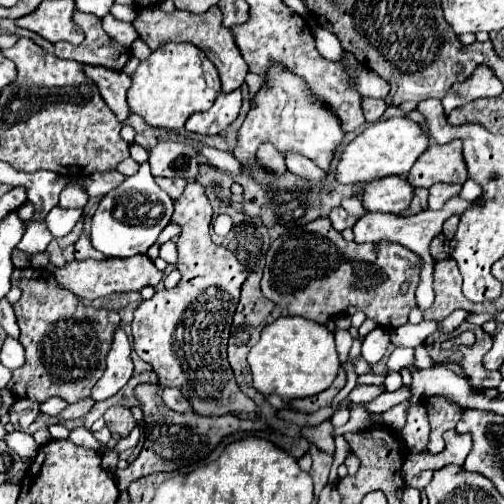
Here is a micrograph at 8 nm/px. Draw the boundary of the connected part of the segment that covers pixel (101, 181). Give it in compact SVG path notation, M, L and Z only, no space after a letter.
M106 171L106 173L94 173L90 177L82 177L84 187L88 189L90 197L104 197L108 191L118 187L126 177L118 171Z

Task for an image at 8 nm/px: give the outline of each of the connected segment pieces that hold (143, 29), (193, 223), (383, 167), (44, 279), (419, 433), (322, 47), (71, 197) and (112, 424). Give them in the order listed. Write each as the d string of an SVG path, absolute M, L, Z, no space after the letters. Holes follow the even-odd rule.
M216 5L200 15L188 13L188 11L162 13L162 11L156 11L156 7L154 9L138 9L138 15L134 19L134 27L152 51L168 41L186 41L186 43L194 43L196 47L200 47L206 53L206 57L216 65L224 93L230 93L244 83L244 75L248 73L248 65L244 63L240 49L234 45L232 29L222 25L222 13Z
M188 181L182 197L174 201L172 215L172 223L180 225L182 229L176 243L178 271L182 273L182 279L174 289L156 291L152 299L142 301L140 307L134 311L132 347L144 361L154 367L162 385L180 389L192 387L182 391L190 399L194 413L250 413L256 409L256 403L240 391L226 359L230 325L240 299L240 287L248 277L248 271L238 263L234 253L212 243L210 219L212 205L204 195L202 185L198 185L196 181ZM144 315L150 315L146 327Z
M392 117L386 121L376 121L368 125L342 153L336 167L336 179L340 183L370 183L388 175L408 175L416 159L428 149L430 135L424 127L408 117Z
M34 267L14 269L12 287L18 287L22 291L22 297L14 303L14 313L20 327L18 341L26 349L26 363L20 369L12 371L12 381L8 383L8 389L22 399L62 397L68 403L74 403L78 399L90 397L92 387L106 369L106 355L110 351L110 341L114 339L114 329L118 329L120 315L116 311L84 305L78 297L74 297L74 293L56 285L54 275L44 269L34 269Z
M414 405L408 411L408 417L404 429L402 429L402 439L406 441L406 447L410 453L426 453L430 434L430 425L426 417L426 407L424 405Z
M320 25L312 27L314 39L316 39L316 49L332 61L340 61L342 59L342 45L338 43L338 37L334 37L334 33L330 33L328 29L322 29Z
M68 183L62 193L60 193L60 205L70 209L70 207L84 207L88 203L88 197L86 193L82 193L82 185L78 183Z
M110 407L106 413L104 413L104 419L106 419L106 425L112 433L120 435L120 437L128 437L130 431L134 427L138 427L132 411L128 407Z

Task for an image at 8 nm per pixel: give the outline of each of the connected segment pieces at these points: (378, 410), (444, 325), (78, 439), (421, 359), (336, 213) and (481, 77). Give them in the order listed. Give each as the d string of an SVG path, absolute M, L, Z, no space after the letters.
M402 386L394 392L383 392L377 398L369 403L365 403L367 409L374 414L381 414L384 411L402 403L410 397L408 387Z
M456 309L450 317L446 317L444 321L440 321L440 331L444 331L444 333L454 331L466 317L468 317L468 311L464 311L464 309Z
M77 427L70 432L68 437L70 441L78 446L82 446L89 449L94 449L98 452L105 452L107 449L106 445L98 442L92 432L84 427Z
M420 345L420 347L416 349L414 357L416 357L414 365L416 365L418 369L428 369L428 367L434 367L434 365L436 365L436 363L432 361L432 357L428 355L428 351L426 351L426 347L424 347L424 345Z
M334 207L328 217L330 217L332 227L334 227L336 231L344 231L346 227L352 227L352 225L358 221L358 217L356 217L356 215L348 215L348 213L344 211L344 207Z
M478 65L474 73L462 81L454 83L448 95L442 99L442 105L446 113L450 113L456 107L462 107L478 97L496 97L502 93L502 83L494 75L494 71L488 65Z

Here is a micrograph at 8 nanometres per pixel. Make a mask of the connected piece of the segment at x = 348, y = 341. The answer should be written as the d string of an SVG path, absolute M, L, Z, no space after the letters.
M338 329L335 331L335 343L341 365L346 362L352 346L352 336L348 329Z

